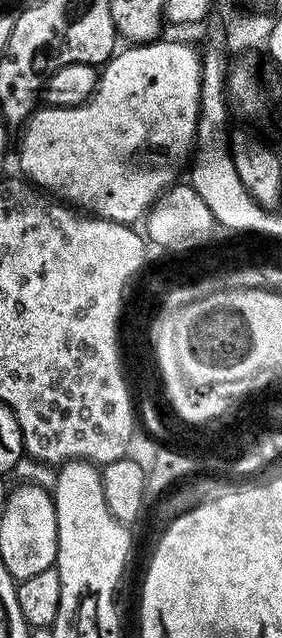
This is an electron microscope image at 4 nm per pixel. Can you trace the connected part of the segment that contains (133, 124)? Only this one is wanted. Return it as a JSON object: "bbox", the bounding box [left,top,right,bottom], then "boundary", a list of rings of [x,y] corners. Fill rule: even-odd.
{"bbox":[20,42,202,225],"boundary":[[[160,42],[128,45],[124,52],[113,54],[103,64],[92,96],[84,103],[76,107],[44,105],[33,111],[22,127],[20,167],[37,188],[93,216],[132,225],[135,219],[143,220],[152,204],[177,182],[176,174],[183,163],[185,166],[196,142],[202,55],[188,43]]]}

